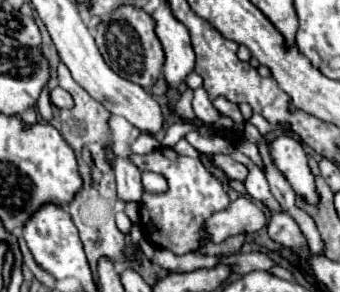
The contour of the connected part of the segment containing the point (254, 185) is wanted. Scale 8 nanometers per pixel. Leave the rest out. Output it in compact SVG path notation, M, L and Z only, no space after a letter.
M242 155L242 163L246 163L248 169L250 169L250 175L248 175L246 183L244 183L248 195L250 195L252 199L258 199L258 201L266 203L270 209L280 211L282 207L278 207L278 203L274 203L274 197L270 195L270 187L268 187L268 181L266 181L264 173L262 173L248 157L244 157L244 155Z

